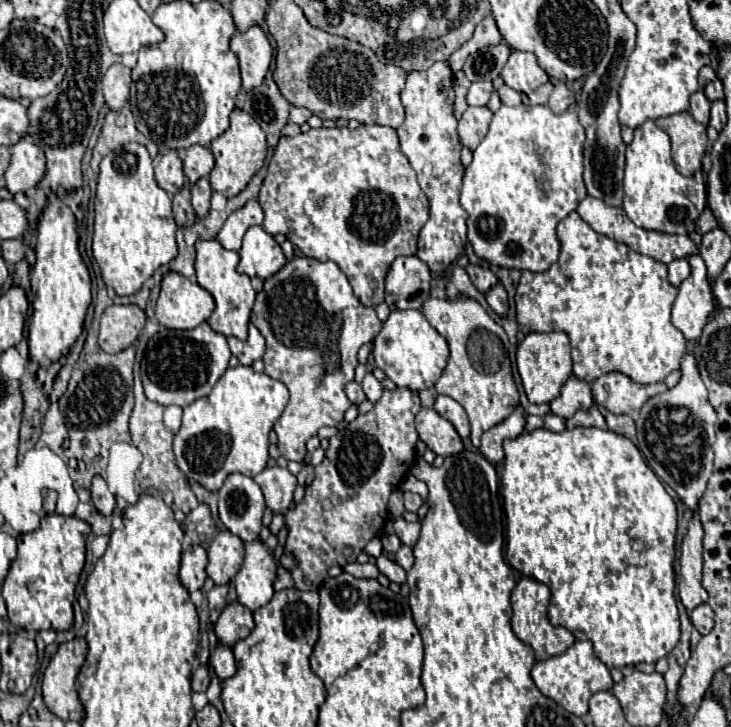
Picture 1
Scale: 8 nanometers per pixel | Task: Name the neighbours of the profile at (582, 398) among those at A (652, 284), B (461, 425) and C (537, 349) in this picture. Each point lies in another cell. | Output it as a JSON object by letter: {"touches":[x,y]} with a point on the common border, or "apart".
{"A":{"touches":[580,379]},"B":"apart","C":{"touches":[560,389]}}

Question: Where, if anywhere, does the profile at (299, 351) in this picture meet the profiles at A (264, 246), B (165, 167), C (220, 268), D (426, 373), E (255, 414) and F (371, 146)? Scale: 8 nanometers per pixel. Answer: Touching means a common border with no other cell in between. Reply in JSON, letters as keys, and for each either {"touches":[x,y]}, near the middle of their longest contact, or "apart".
{"A":{"touches":[275,273]},"B":"apart","C":{"touches":[252,307]},"D":{"touches":[378,332]},"E":{"touches":[288,394]},"F":{"touches":[345,277]}}

